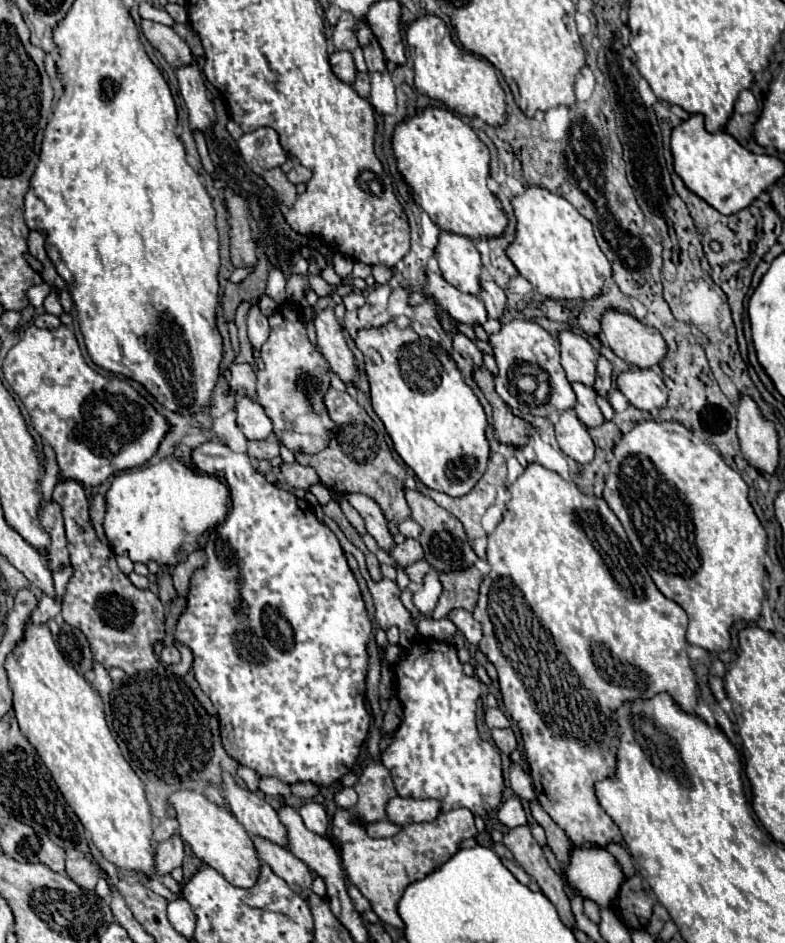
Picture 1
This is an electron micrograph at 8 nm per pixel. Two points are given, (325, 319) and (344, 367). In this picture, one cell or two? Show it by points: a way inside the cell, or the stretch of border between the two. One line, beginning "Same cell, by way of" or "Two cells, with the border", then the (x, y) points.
Same cell, by way of (332, 326), (334, 340), (347, 363)

